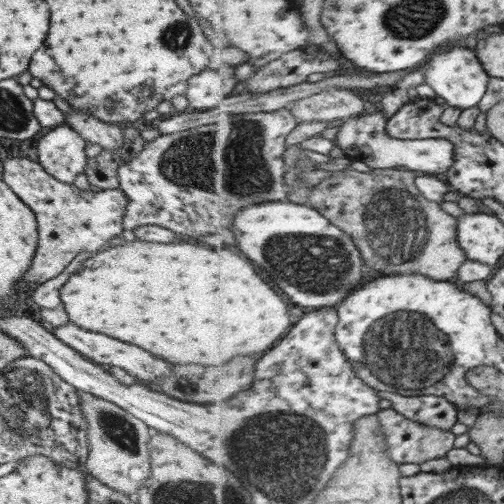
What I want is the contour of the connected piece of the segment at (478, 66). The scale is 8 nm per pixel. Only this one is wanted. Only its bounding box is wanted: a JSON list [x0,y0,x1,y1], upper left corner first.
[421,47,492,110]

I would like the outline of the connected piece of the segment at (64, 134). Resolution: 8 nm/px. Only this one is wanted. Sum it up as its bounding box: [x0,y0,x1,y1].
[36,122,87,185]

